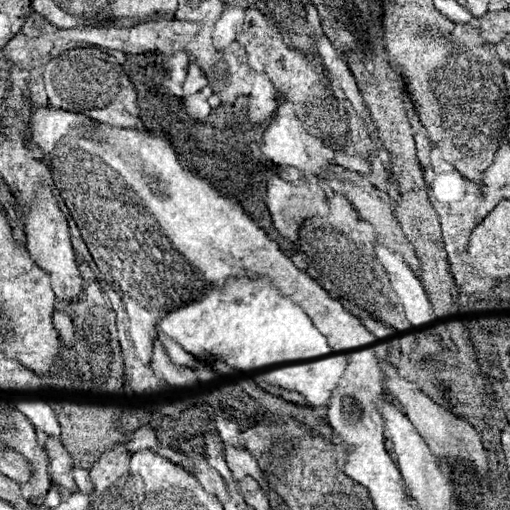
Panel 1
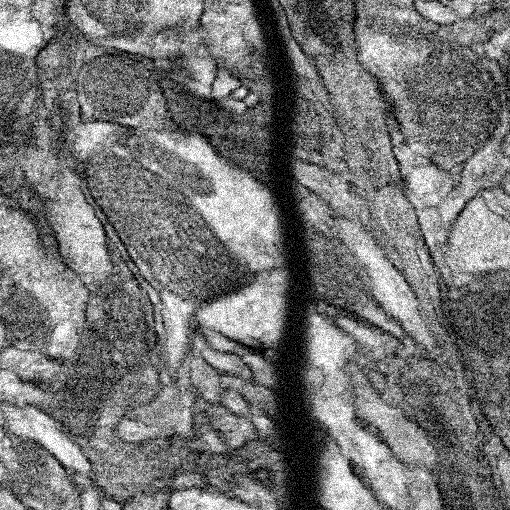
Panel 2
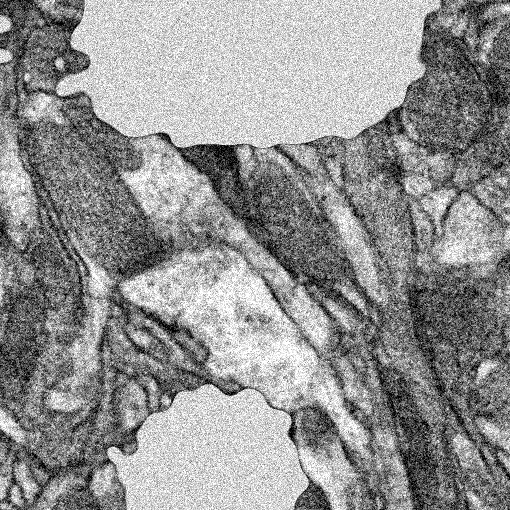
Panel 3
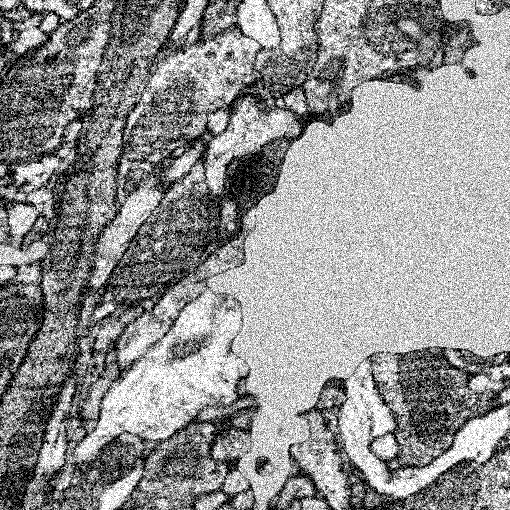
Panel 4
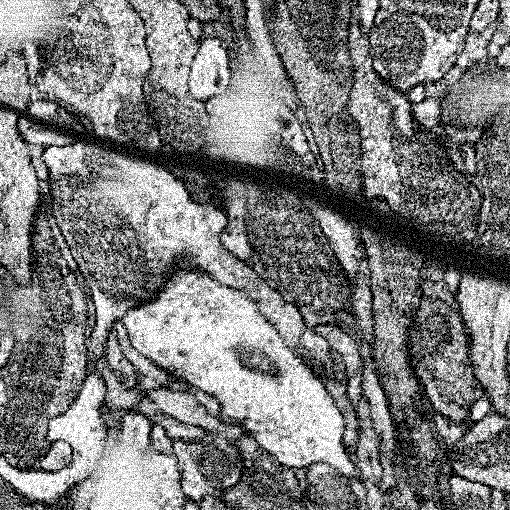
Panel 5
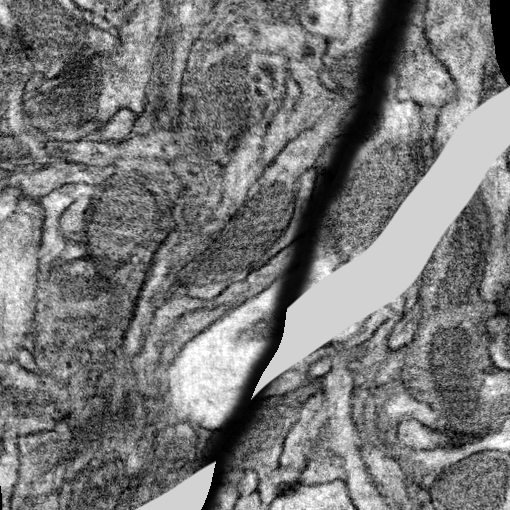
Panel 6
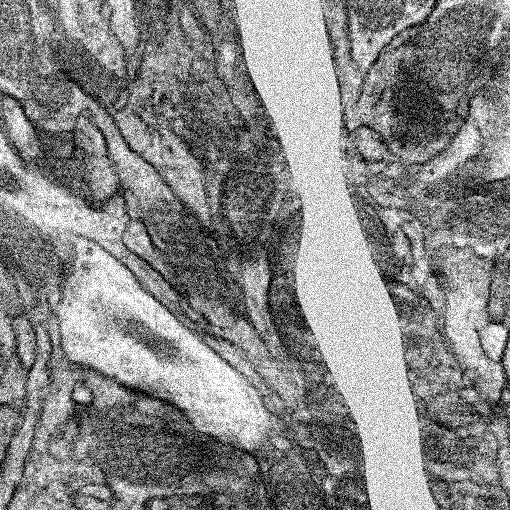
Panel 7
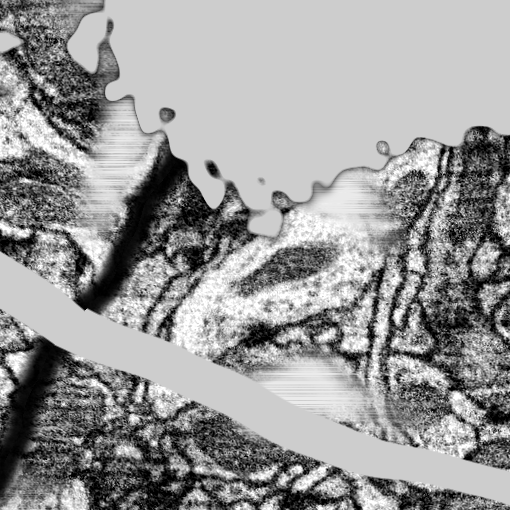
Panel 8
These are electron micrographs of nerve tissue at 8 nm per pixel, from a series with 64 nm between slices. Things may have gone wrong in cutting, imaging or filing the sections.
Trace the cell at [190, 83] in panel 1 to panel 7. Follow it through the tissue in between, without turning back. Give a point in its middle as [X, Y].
[104, 183]

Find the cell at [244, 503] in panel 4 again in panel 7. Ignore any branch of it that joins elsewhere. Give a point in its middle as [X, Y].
[89, 506]

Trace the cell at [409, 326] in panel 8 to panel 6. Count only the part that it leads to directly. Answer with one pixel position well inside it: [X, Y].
[385, 370]

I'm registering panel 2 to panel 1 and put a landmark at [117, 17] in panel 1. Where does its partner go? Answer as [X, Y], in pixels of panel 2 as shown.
[144, 24]

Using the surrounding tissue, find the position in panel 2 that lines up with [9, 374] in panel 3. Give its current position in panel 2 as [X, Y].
[75, 408]

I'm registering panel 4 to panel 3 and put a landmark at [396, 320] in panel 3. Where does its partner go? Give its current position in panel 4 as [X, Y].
[49, 336]

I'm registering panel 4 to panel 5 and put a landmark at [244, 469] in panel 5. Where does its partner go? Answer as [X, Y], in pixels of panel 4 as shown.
[203, 445]

